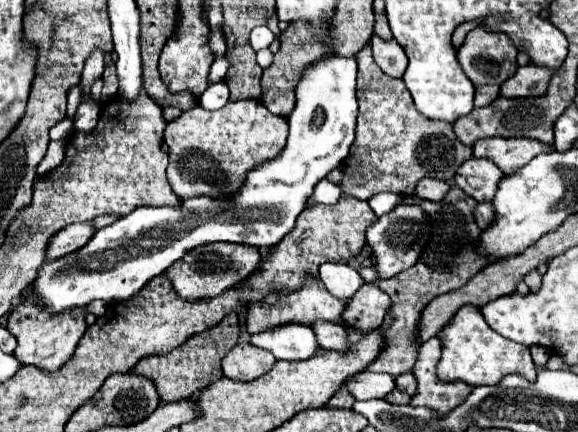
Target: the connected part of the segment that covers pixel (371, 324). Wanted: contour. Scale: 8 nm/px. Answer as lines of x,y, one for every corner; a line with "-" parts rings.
367,283
347,301
345,323
361,331
373,331
383,323
383,317
389,307
391,297
377,285

